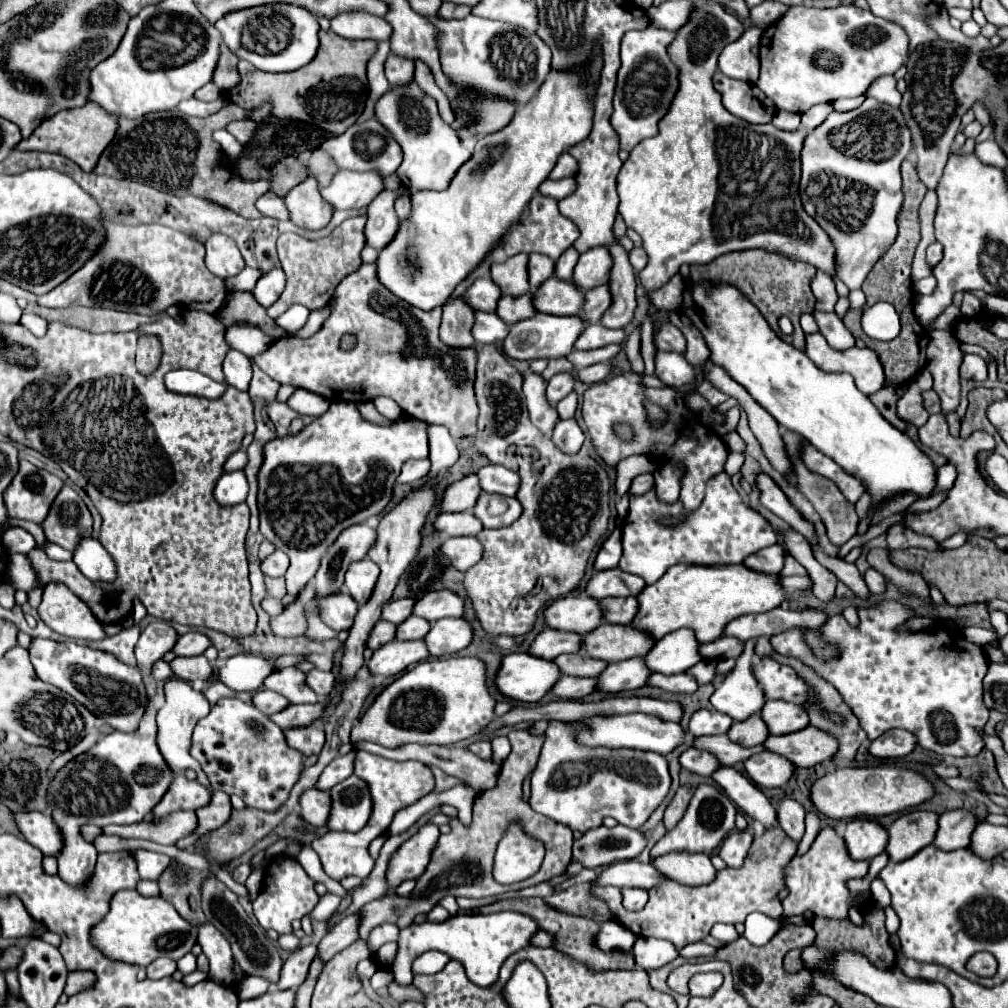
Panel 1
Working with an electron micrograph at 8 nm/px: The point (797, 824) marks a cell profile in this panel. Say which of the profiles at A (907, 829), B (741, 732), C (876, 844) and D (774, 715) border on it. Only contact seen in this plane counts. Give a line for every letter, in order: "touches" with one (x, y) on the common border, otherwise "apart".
A: apart
B: apart
C: apart
D: apart

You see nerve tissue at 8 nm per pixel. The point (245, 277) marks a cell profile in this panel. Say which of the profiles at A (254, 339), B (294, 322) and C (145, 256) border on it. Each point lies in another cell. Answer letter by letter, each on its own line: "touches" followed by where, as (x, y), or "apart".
A: apart
B: apart
C: touches (224, 286)

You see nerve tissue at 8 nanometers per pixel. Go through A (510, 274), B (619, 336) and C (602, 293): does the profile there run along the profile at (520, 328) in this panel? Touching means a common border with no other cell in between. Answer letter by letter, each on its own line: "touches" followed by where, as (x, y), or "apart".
A: apart
B: touches (578, 337)
C: touches (581, 319)

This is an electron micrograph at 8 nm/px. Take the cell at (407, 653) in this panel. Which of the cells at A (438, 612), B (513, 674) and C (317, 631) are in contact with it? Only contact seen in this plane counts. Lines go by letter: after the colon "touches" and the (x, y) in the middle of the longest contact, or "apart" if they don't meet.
A: apart
B: apart
C: apart

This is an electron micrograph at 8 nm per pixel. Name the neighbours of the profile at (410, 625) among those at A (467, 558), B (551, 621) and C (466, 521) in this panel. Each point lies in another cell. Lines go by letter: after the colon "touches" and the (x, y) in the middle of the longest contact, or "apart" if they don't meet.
A: apart
B: apart
C: apart

